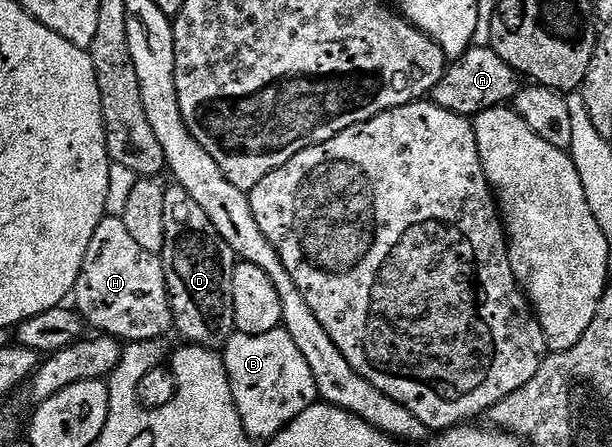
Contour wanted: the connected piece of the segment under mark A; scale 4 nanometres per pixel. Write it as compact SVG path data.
M471 46L447 67L440 82L436 82L432 103L457 116L473 118L489 108L509 105L519 95L518 80L519 73L508 66L508 62L504 62L504 58L500 58L493 48Z

